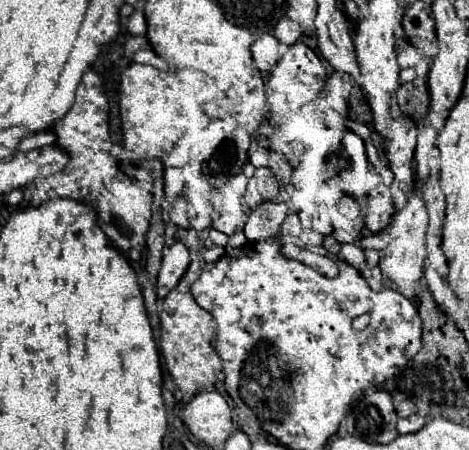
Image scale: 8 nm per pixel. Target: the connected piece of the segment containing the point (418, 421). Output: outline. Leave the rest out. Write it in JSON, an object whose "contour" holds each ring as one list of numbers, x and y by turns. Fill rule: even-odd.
{"contour":[[412,414,412,416,406,416,406,418,398,418,396,430,400,434,404,434,404,432,416,432,418,428,422,428,422,424,424,424,422,418,418,414]]}

